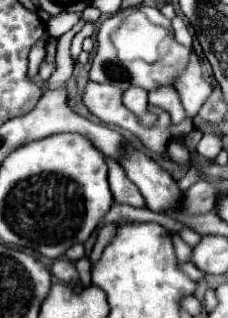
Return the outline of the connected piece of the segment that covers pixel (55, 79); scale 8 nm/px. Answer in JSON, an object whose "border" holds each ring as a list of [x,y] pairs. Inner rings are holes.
{"border":[[[80,20],[70,32],[66,32],[64,36],[58,38],[58,40],[60,40],[60,44],[58,44],[58,56],[56,56],[58,68],[56,68],[56,72],[50,76],[50,80],[48,80],[48,84],[46,84],[44,90],[58,90],[58,88],[64,88],[66,82],[70,80],[72,70],[74,70],[74,62],[72,62],[72,58],[70,58],[70,42],[72,42],[74,34],[76,34],[84,24],[86,24],[86,22]]]}

